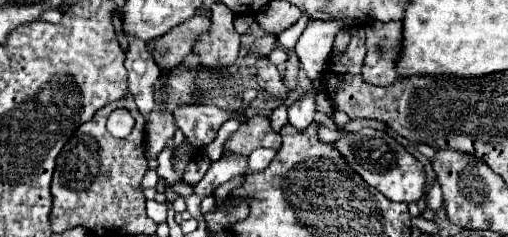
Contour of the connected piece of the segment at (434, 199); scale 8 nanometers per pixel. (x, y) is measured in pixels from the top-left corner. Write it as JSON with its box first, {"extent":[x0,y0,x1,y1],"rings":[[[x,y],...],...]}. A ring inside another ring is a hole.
{"extent":[427,180,443,210],"rings":[[[435,180],[435,182],[433,182],[433,186],[427,190],[427,204],[429,204],[429,208],[439,210],[439,208],[441,208],[441,202],[443,202],[443,194],[441,194],[439,182]]]}

